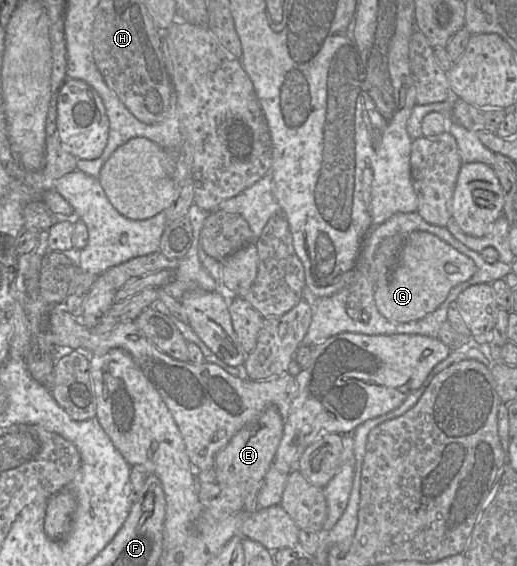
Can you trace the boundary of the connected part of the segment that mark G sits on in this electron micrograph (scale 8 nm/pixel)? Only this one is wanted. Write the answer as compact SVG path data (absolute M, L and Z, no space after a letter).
M414 231L405 237L397 262L382 286L376 286L374 301L379 313L394 322L419 320L435 311L456 285L469 280L476 272L472 259L437 236Z

